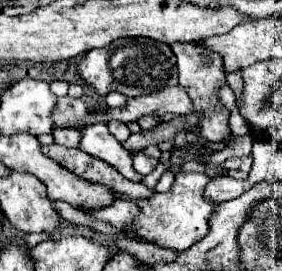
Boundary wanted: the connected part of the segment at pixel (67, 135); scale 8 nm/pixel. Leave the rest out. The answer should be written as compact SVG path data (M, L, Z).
M55 127L53 129L53 139L57 145L67 145L67 147L77 147L79 145L79 129L69 129L69 127Z

